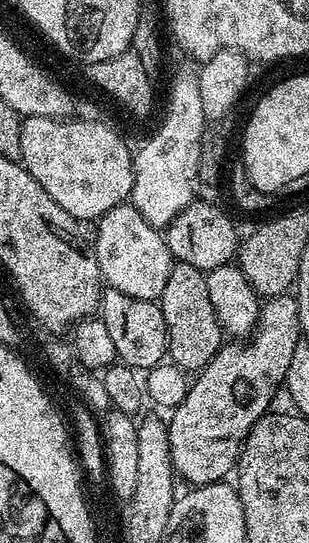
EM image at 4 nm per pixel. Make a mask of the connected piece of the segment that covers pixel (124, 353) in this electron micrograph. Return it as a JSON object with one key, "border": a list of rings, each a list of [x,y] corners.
{"border":[[[105,287],[100,297],[99,319],[106,322],[106,330],[114,341],[116,359],[135,370],[147,370],[165,363],[168,356],[166,318],[162,318],[159,303],[146,298],[130,298],[122,290]]]}

